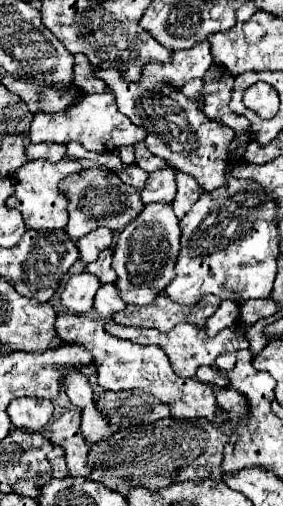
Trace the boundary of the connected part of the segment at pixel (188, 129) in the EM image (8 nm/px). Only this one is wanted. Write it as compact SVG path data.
M197 43L191 49L179 49L171 53L169 63L145 63L143 75L137 83L125 81L121 71L115 69L95 69L93 75L115 93L119 111L129 117L133 125L139 125L147 131L145 145L147 149L165 159L169 165L173 165L177 171L187 173L199 181L199 185L205 191L215 191L227 183L225 167L229 163L229 143L235 137L235 131L229 127L223 127L219 123L211 123L203 111L199 109L199 103L195 99L181 97L177 93L179 87L183 87L189 79L203 77L207 73L207 67L211 67L213 57L209 43Z

